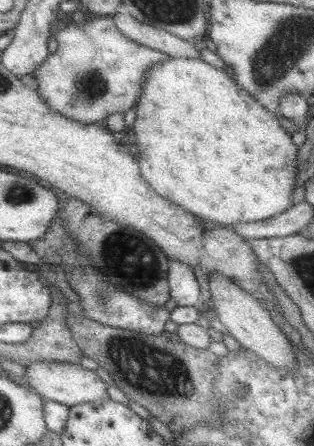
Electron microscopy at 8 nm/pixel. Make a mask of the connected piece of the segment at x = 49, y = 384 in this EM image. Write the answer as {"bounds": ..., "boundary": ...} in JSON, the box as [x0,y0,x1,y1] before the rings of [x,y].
{"bounds":[25,360,111,407],"boundary":[[[49,360],[33,362],[26,367],[25,377],[31,387],[35,388],[47,401],[58,401],[69,407],[111,399],[109,385],[97,375],[95,370],[86,369],[80,364]]]}

